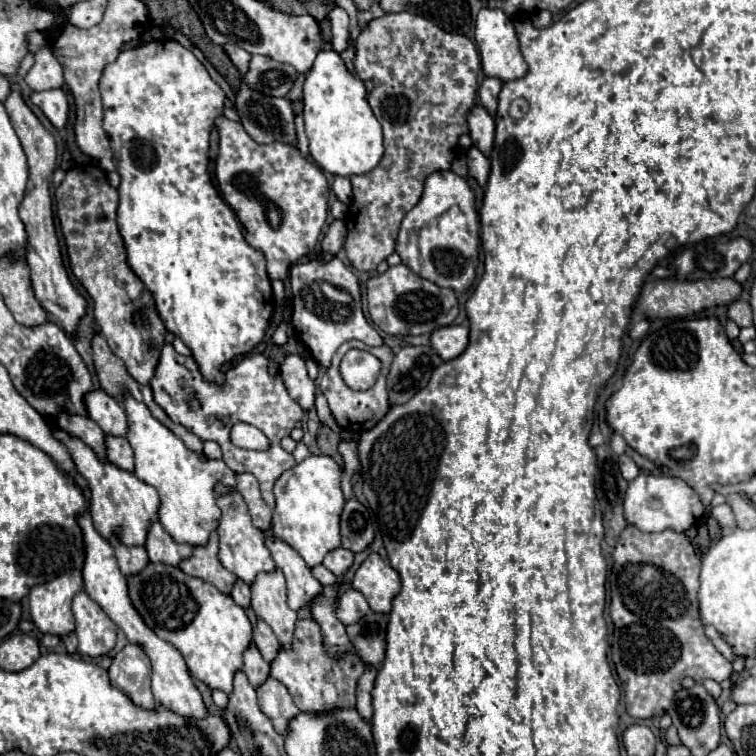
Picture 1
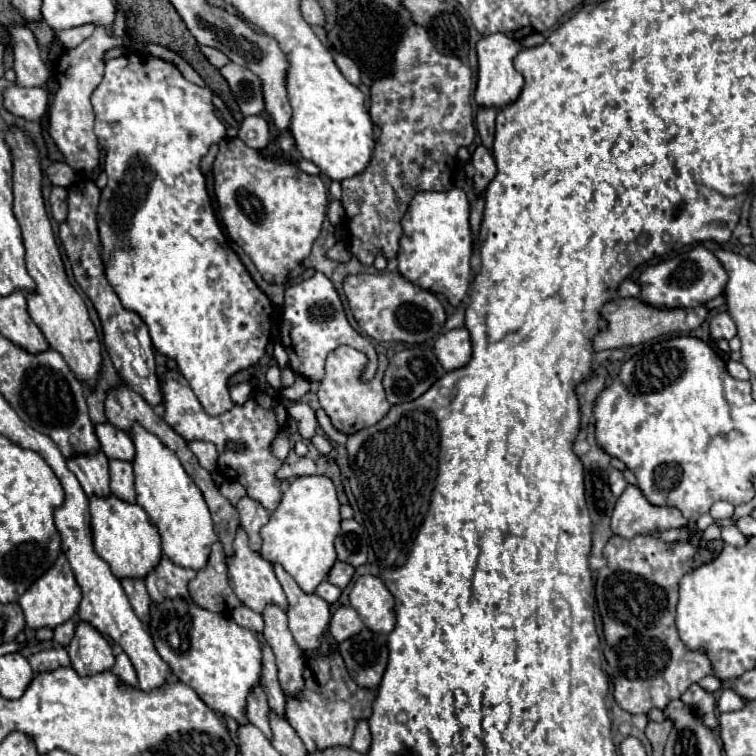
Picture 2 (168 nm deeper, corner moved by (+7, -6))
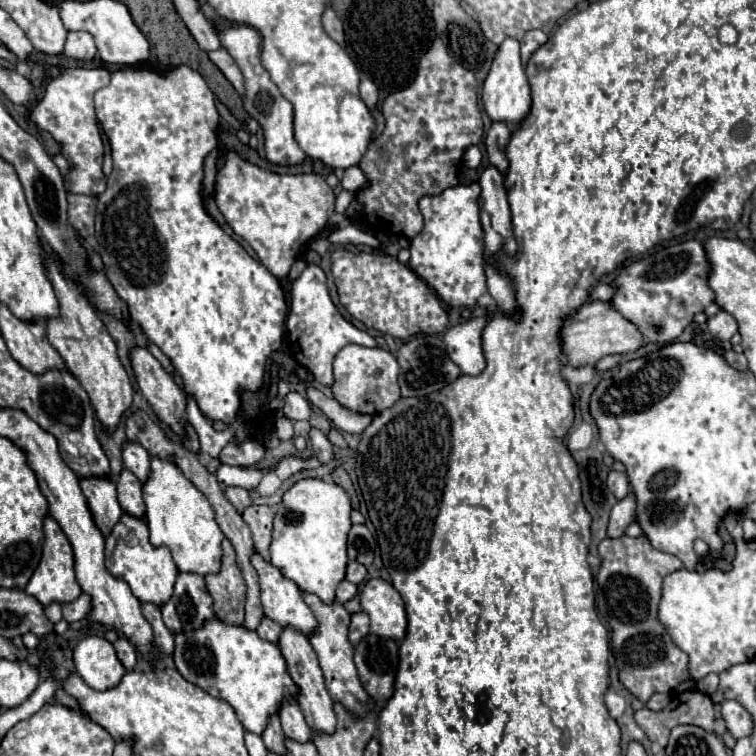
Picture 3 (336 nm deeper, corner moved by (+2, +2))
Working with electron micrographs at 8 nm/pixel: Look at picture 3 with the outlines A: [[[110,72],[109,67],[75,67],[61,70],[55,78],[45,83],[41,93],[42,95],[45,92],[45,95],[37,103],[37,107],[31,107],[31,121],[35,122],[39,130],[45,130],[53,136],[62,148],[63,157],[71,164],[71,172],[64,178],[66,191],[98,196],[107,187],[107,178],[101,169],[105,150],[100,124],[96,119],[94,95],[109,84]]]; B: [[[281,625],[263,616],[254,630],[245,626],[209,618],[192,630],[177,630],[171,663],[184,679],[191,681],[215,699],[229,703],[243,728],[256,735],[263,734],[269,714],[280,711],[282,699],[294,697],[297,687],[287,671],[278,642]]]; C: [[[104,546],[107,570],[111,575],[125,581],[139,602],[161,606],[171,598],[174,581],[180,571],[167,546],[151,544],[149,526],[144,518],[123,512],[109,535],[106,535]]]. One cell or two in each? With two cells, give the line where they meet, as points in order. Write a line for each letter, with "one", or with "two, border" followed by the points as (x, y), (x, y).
A: one
B: two, border (253, 630), (262, 638), (275, 643)
C: one

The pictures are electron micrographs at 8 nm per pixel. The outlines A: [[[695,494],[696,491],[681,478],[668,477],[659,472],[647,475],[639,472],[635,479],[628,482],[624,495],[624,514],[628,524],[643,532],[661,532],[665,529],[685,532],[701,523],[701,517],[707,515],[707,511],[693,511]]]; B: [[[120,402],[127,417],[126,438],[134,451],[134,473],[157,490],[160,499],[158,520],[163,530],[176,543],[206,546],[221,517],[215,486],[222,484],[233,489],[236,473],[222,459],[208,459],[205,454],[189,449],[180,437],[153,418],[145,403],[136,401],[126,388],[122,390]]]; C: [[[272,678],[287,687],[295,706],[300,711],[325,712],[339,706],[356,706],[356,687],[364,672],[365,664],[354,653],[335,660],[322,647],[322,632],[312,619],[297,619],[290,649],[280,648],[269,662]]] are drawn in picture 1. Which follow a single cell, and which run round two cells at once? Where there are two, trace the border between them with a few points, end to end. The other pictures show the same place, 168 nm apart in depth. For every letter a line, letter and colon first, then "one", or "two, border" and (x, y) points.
A: one
B: one
C: one

